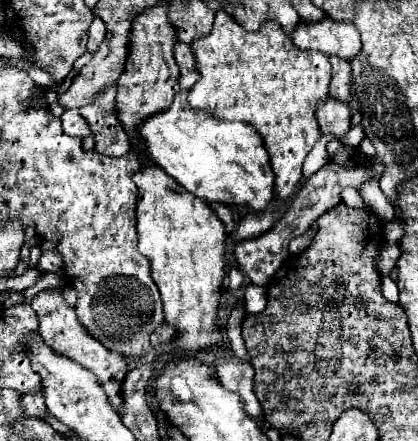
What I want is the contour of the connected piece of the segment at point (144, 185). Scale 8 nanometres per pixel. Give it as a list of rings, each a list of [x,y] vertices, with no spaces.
[[[148,165],[136,173],[136,177],[132,177],[136,187],[140,189],[138,193],[138,205],[136,205],[136,217],[138,217],[138,249],[140,253],[150,261],[150,269],[152,269],[152,279],[154,283],[158,285],[160,289],[160,297],[162,297],[162,305],[164,305],[164,323],[174,327],[176,329],[176,345],[178,349],[182,351],[200,351],[200,349],[206,349],[206,347],[224,347],[224,339],[222,339],[222,333],[220,333],[220,327],[216,323],[216,317],[218,317],[218,309],[220,309],[220,301],[222,301],[222,281],[224,281],[224,265],[226,265],[226,257],[224,257],[224,249],[226,249],[226,227],[224,223],[216,217],[216,213],[210,209],[210,205],[204,201],[204,199],[198,199],[196,195],[188,193],[182,185],[176,185],[176,181],[172,181],[172,177],[168,177],[158,165]]]

